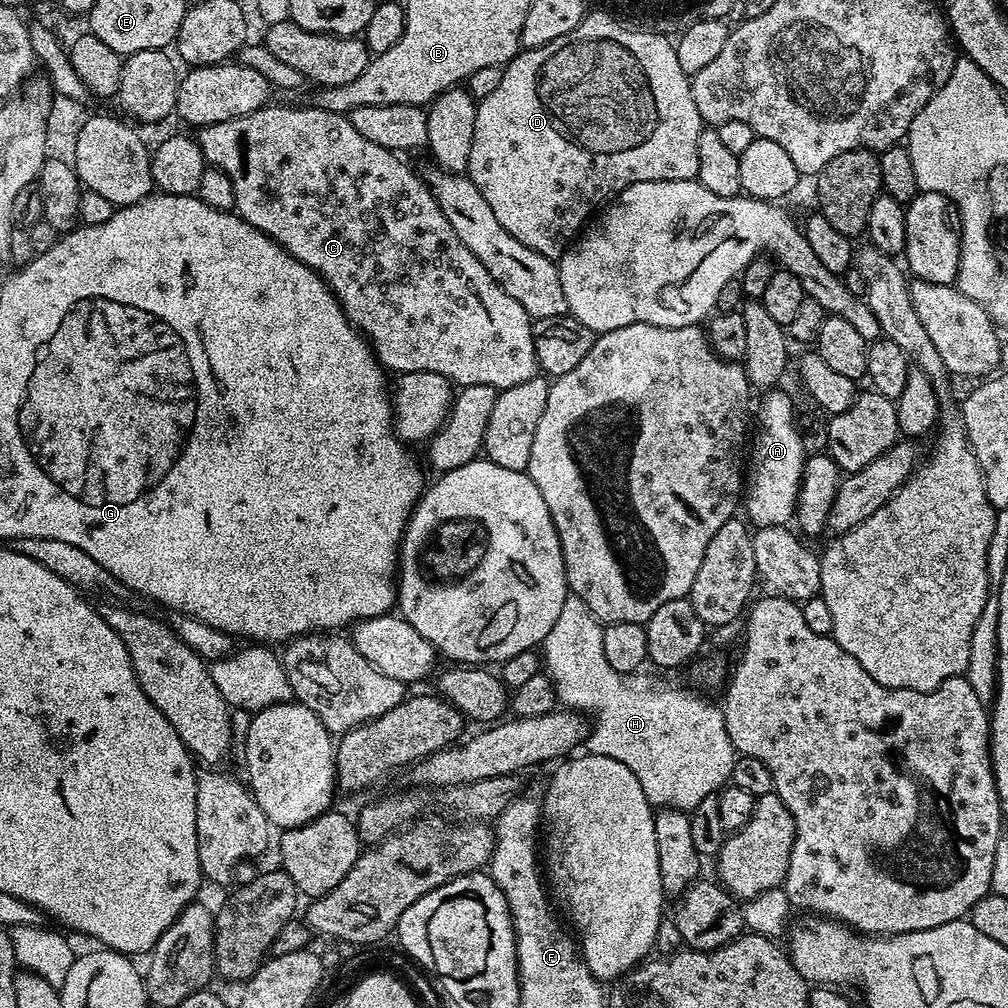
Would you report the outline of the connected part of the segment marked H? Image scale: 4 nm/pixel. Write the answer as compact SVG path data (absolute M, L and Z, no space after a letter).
M570 594L562 606L562 614L558 614L554 626L550 626L550 634L546 634L542 645L542 668L552 679L557 701L565 709L579 710L590 718L587 751L593 756L622 762L622 766L638 778L642 794L646 794L648 801L657 809L691 810L702 802L702 798L716 796L731 781L732 767L738 755L730 742L730 734L726 734L723 707L695 696L688 688L671 688L652 676L614 670L614 666L606 662L606 653L602 651L603 633L604 629L595 614L579 598Z

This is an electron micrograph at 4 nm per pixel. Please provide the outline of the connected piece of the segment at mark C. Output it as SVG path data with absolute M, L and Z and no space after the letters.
M265 106L257 112L246 114L242 118L234 118L226 122L210 124L199 129L198 139L205 161L211 167L220 168L234 182L235 211L250 226L262 230L264 234L277 240L298 262L310 266L336 296L336 301L348 316L348 321L354 325L368 341L373 354L385 369L393 373L402 372L433 372L442 374L456 386L491 386L503 390L510 386L518 386L518 382L526 382L538 374L536 354L534 352L534 334L532 333L533 317L522 310L519 302L514 302L506 290L502 290L490 278L486 266L462 246L454 226L442 212L428 187L427 179L419 176L408 164L403 164L401 157L382 146L374 146L367 138L362 138L358 130L354 130L347 115L339 112L327 112L321 108L303 106L304 108L272 108Z

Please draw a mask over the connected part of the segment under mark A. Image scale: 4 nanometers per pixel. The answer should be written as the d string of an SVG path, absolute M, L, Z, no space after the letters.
M768 390L763 393L764 401L760 404L760 413L754 416L754 431L750 436L750 452L752 461L746 464L746 483L742 489L742 508L748 511L747 519L756 528L766 526L784 526L795 517L797 503L800 499L800 482L803 478L804 461L806 459L806 440L800 437L800 428L796 425L796 408L792 400L784 392Z

